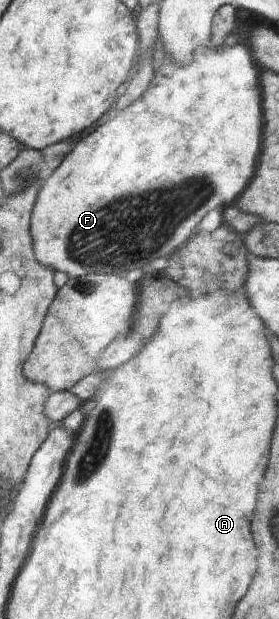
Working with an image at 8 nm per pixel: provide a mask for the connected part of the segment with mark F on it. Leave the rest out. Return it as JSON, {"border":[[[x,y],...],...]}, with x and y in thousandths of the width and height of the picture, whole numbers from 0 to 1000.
{"border":[[[846,71],[832,76],[792,76],[778,82],[771,76],[703,74],[703,82],[688,87],[688,100],[674,107],[631,103],[631,97],[591,87],[591,92],[552,116],[552,124],[538,129],[534,142],[487,165],[480,171],[466,168],[452,178],[430,178],[423,187],[409,187],[380,200],[351,204],[330,216],[294,223],[272,239],[258,242],[194,275],[154,297],[133,313],[111,352],[111,383],[118,405],[129,420],[158,430],[186,433],[197,439],[229,439],[237,446],[287,446],[315,441],[437,443],[480,433],[502,433],[516,426],[538,426],[545,420],[620,410],[695,378],[710,362],[746,342],[763,336],[842,330],[864,310],[889,300],[910,268],[918,268],[918,252],[925,252],[925,236],[932,236],[932,216],[939,216],[939,174],[932,174],[932,110],[907,95],[907,84],[896,74]]]}

